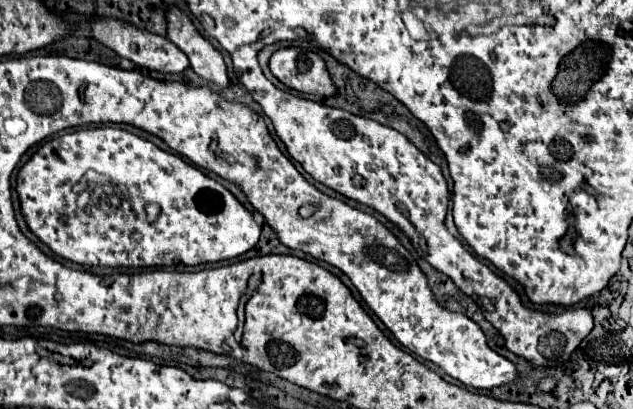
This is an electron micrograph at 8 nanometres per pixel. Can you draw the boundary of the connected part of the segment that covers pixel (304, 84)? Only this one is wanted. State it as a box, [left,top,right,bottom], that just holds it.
[270,47,336,97]

